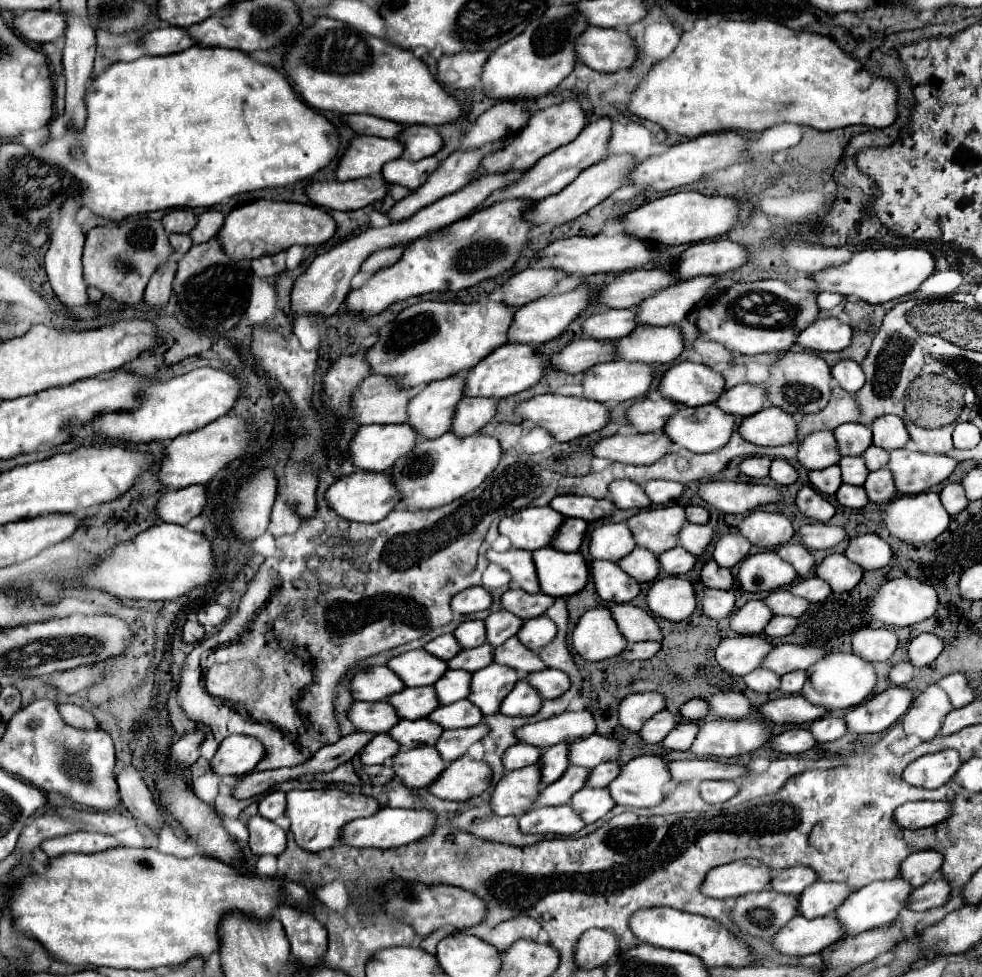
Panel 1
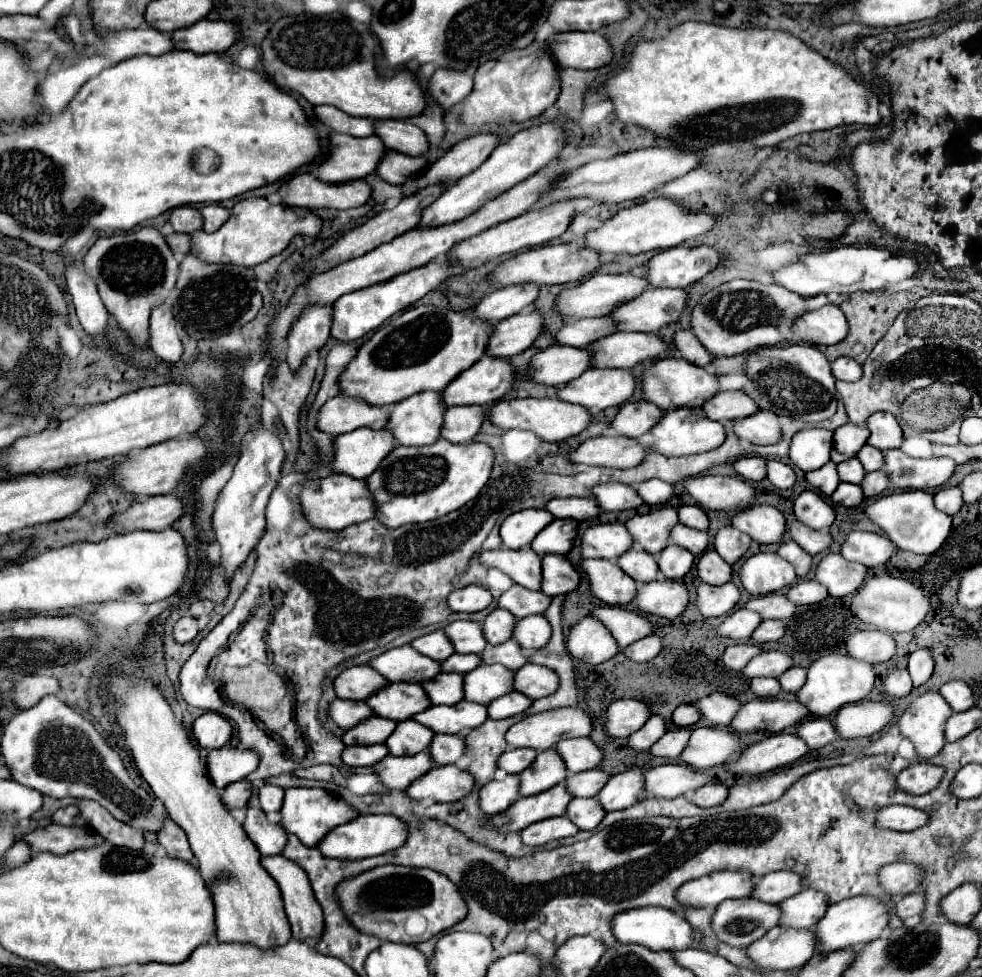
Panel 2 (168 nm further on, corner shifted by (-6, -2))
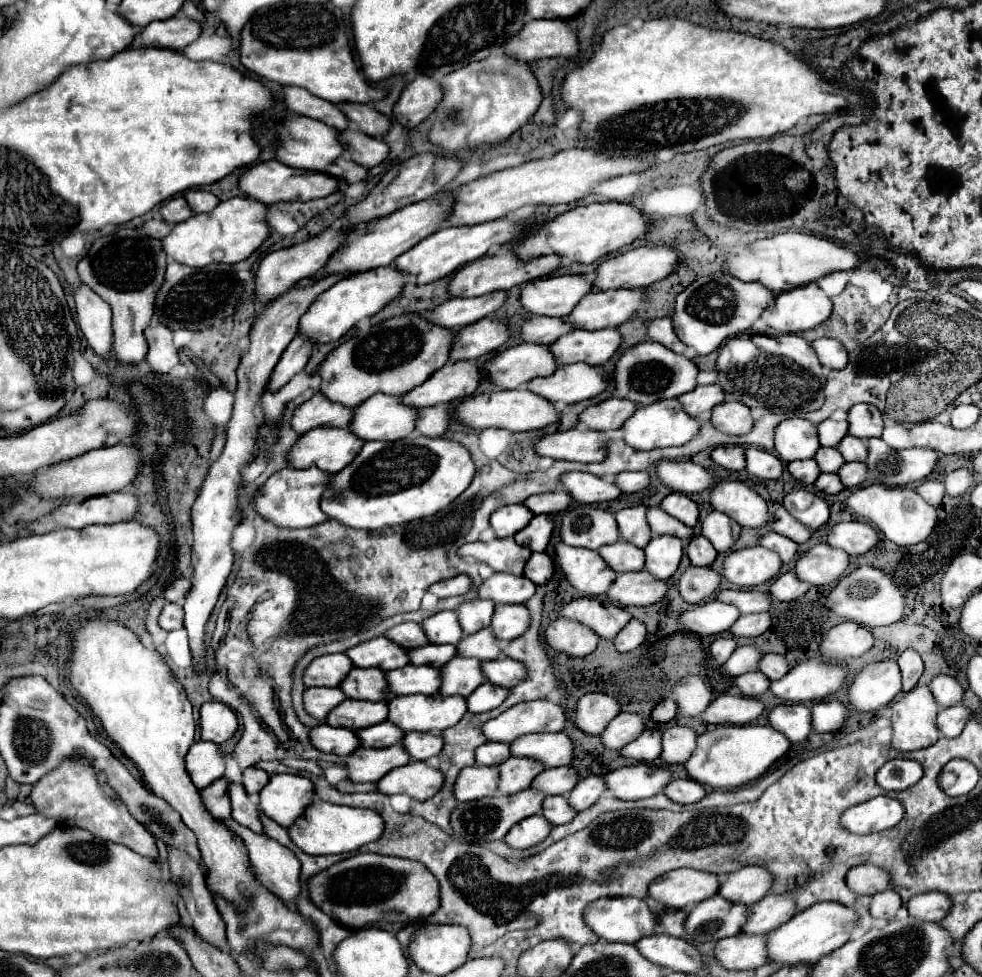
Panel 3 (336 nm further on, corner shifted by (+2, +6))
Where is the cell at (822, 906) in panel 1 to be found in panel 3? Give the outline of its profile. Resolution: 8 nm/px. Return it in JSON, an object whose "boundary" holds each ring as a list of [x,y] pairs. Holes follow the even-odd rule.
{"boundary":[[[769,893],[761,901],[749,907],[749,919],[743,927],[745,933],[771,933],[771,929],[779,929],[779,925],[787,923],[797,913],[795,901],[787,897],[787,893]]]}

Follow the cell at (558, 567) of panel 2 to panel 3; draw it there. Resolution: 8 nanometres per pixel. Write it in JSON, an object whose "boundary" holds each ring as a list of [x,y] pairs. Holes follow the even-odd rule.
{"boundary":[[[533,553],[531,559],[527,561],[525,577],[531,579],[535,585],[551,581],[553,573],[555,573],[555,565],[553,565],[553,559],[547,553]]]}

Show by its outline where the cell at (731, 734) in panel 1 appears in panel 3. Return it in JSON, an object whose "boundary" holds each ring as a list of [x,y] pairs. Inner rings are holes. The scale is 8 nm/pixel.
{"boundary":[[[669,727],[663,731],[663,753],[665,763],[685,763],[697,745],[697,733],[691,727]]]}

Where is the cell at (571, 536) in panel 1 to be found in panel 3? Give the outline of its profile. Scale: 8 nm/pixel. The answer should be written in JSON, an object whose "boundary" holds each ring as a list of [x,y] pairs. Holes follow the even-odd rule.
{"boundary":[[[535,515],[533,521],[529,521],[529,525],[515,535],[515,541],[519,545],[529,547],[531,551],[545,551],[545,547],[551,541],[553,529],[555,529],[553,515]]]}

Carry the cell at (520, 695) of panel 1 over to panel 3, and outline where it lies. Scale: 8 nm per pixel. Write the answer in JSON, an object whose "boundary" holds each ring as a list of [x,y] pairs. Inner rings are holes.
{"boundary":[[[483,683],[467,697],[467,707],[471,713],[491,711],[507,699],[507,693],[509,693],[509,689],[503,689],[499,685],[491,685],[491,683]]]}

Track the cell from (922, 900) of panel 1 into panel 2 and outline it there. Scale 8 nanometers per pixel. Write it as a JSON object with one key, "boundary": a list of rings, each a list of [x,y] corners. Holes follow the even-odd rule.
{"boundary":[[[913,893],[913,895],[905,895],[897,905],[895,905],[895,913],[899,919],[907,919],[913,915],[921,915],[925,907],[925,897],[921,893]]]}

